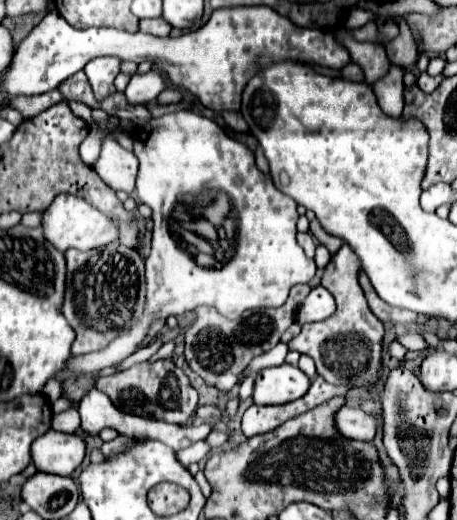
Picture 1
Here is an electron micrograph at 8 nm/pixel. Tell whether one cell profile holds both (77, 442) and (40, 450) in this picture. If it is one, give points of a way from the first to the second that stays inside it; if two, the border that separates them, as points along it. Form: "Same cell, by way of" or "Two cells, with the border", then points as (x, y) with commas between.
Same cell, by way of (76, 443)

